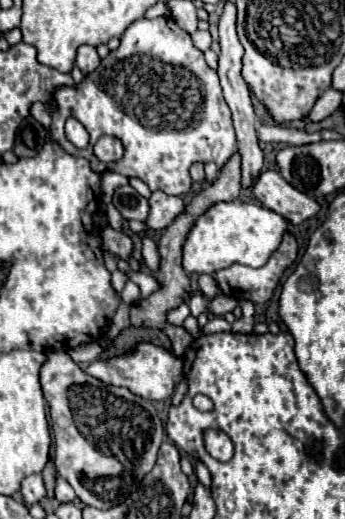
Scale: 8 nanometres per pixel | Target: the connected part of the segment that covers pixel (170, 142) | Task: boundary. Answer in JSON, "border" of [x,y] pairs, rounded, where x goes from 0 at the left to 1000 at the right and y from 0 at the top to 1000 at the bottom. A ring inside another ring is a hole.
{"border":[[[499,33],[388,40],[348,71],[348,91],[336,98],[319,98],[313,110],[301,110],[267,141],[249,141],[243,152],[226,160],[226,168],[168,168],[151,179],[139,202],[151,210],[145,214],[151,241],[139,245],[139,256],[203,299],[255,306],[278,333],[330,329],[365,341],[400,341],[435,360],[435,368],[533,376],[557,360],[551,318],[562,310],[620,310],[632,322],[643,322],[684,295],[672,218],[649,195],[632,141],[597,125],[586,98],[574,98],[557,87],[551,67],[533,56],[522,56]],[[197,225],[220,225],[261,256],[261,279],[249,287],[226,287],[197,272],[186,256],[186,237]],[[290,260],[325,260],[359,276],[354,310],[296,314],[278,306],[267,283]]]}

